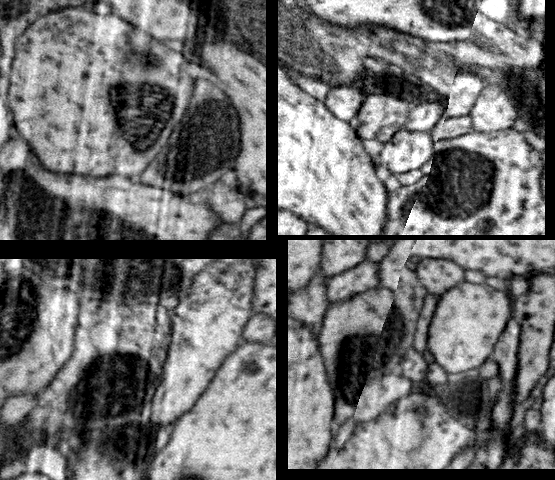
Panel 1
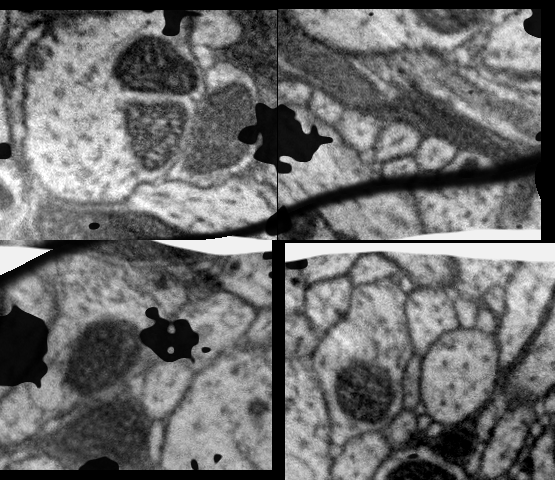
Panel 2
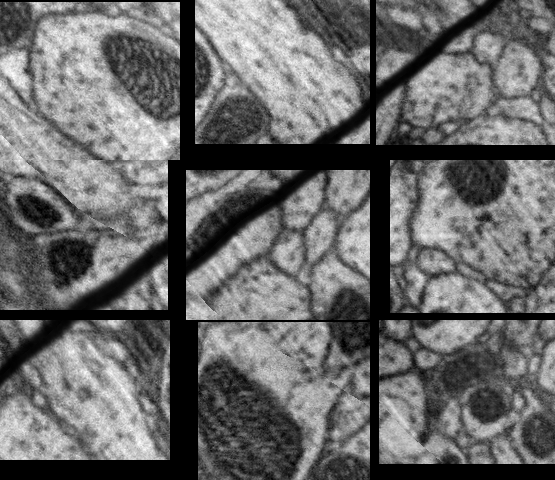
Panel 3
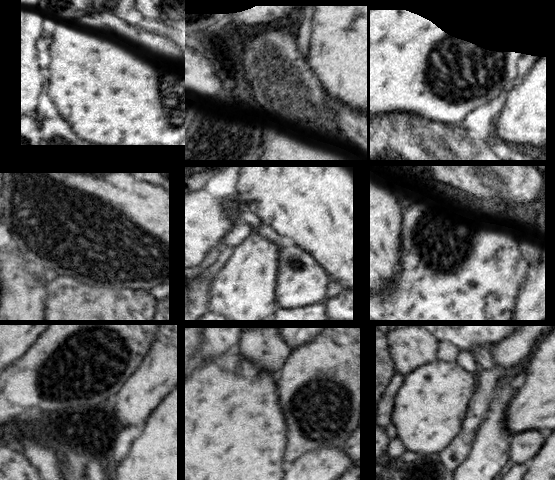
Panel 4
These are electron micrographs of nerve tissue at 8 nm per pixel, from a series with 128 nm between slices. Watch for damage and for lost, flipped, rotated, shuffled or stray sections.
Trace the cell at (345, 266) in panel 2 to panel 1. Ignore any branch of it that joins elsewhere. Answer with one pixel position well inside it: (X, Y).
(345, 248)

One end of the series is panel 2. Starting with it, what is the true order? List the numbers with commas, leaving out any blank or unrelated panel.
2, 4, 1, 3

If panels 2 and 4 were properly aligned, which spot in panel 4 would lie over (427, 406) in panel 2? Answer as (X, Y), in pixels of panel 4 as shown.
(394, 437)

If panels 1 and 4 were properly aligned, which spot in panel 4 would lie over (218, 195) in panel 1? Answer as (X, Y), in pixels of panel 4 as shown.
(213, 199)

